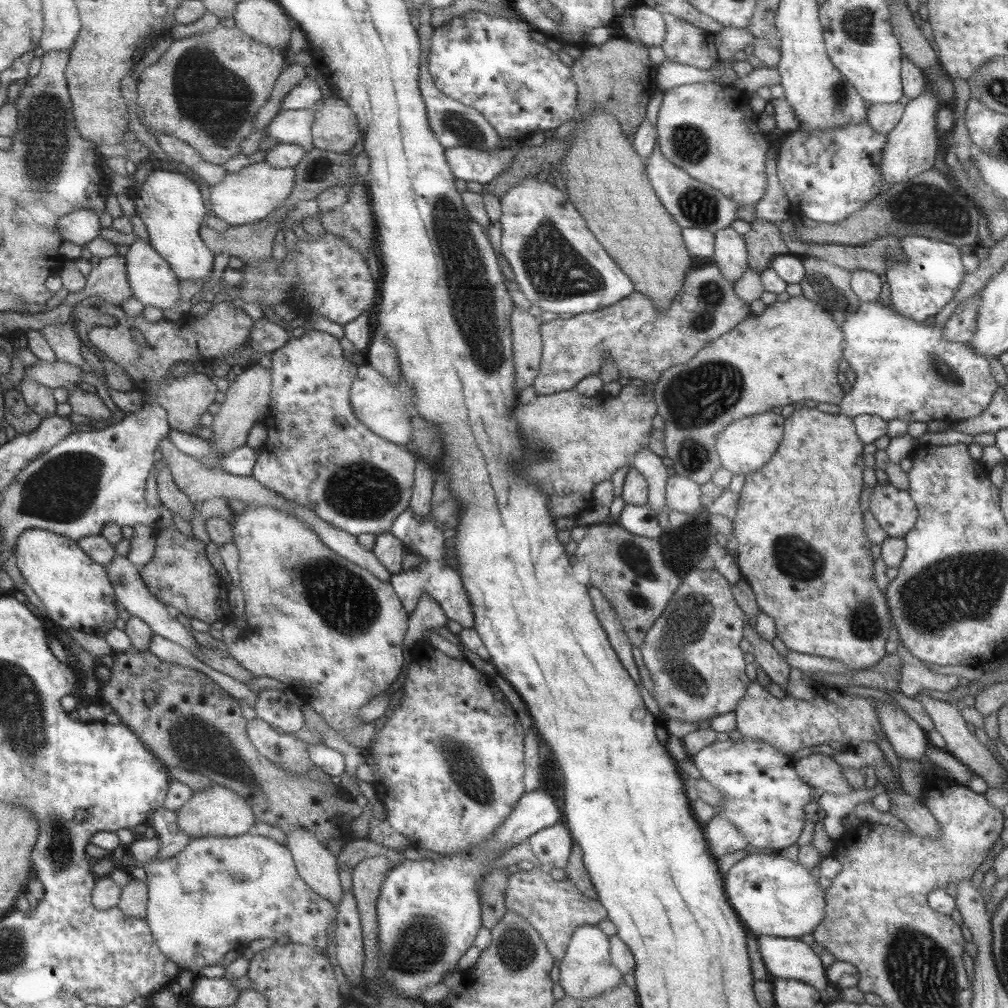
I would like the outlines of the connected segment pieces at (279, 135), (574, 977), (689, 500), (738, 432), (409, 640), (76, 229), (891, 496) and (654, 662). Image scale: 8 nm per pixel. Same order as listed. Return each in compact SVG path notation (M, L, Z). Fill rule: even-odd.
M319 98L317 105L311 108L297 110L279 110L267 126L267 135L275 138L279 143L298 144L306 152L311 150L312 136L311 125L314 121L315 111L318 109L323 98Z
M593 924L579 925L571 935L565 954L560 959L558 984L565 996L579 999L595 998L622 982L622 974L613 966L609 954L609 936Z
M677 473L666 480L665 502L668 510L691 514L700 510L702 504L699 499L700 484Z
M768 411L731 421L717 437L715 445L720 466L732 474L754 473L761 468L776 451L782 439L784 417Z
M422 594L408 617L408 627L402 642L402 655L405 658L409 655L410 647L419 638L422 638L424 630L446 626L447 619L435 600L429 598L426 594Z
M89 209L68 212L57 221L57 232L65 242L82 246L98 236L99 214Z
M889 482L886 485L874 485L868 509L889 538L905 536L918 515L909 493L895 488Z
M695 567L689 570L689 572L681 579L682 581L680 582L680 585L675 589L675 592L671 594L669 600L666 602L663 612L661 612L661 614L654 620L651 628L647 630L641 646L638 647L642 654L642 661L653 681L652 689L653 694L655 695L654 699L656 700L658 709L662 714L663 721L667 719L677 719L697 723L707 718L713 718L715 715L732 712L735 706L737 706L739 699L745 696L745 688L747 688L750 680L744 671L746 662L743 659L743 652L739 649L739 640L743 638L744 614L741 609L737 607L737 604L731 595L731 588L729 587L727 580L721 576L716 569L711 568L702 570Z

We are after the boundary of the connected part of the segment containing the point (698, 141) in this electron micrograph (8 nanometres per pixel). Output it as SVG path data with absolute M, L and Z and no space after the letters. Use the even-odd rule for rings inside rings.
M694 82L682 84L663 92L662 101L656 116L656 145L660 153L670 163L679 166L696 181L706 182L737 206L754 205L763 196L765 180L765 153L769 133L757 127L759 113L749 108L750 96L744 91L729 85L715 82Z

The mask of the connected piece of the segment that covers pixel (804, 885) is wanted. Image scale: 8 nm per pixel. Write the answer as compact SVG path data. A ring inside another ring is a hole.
M779 851L748 852L744 858L734 863L723 875L723 888L732 909L738 914L747 931L755 936L771 935L783 938L799 938L802 934L811 934L813 929L823 920L826 905L825 889L819 886L809 869L797 859L791 861Z

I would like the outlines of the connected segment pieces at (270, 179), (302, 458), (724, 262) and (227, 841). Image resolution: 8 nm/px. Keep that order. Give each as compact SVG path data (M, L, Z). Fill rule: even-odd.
M265 161L249 163L237 172L226 173L219 184L209 188L211 214L230 226L246 225L263 220L281 204L292 191L295 180L294 167L274 167Z
M304 330L300 338L291 337L283 346L271 352L270 371L272 387L269 392L269 405L266 416L269 416L267 426L273 426L273 428L269 427L269 438L261 446L259 457L256 458L250 475L255 480L258 480L259 484L264 484L269 490L280 494L288 501L295 501L296 505L307 507L319 518L322 518L325 522L331 524L331 526L339 528L339 530L344 530L353 536L363 533L380 535L389 533L393 519L408 507L412 493L412 484L414 483L416 456L411 452L411 448L408 449L406 446L399 446L386 441L385 438L381 438L378 434L371 432L371 430L357 420L357 417L353 414L353 410L351 410L351 406L349 406L349 390L356 375L356 367L348 359L343 358L337 339L333 338L331 334L327 334L327 332L317 332L317 330Z
M730 226L714 232L714 253L711 262L721 270L721 276L735 284L748 268L748 254L742 234Z
M243 833L232 837L199 837L191 838L177 854L166 859L157 859L156 861L147 861L142 863L145 871L146 888L148 889L146 915L144 919L150 928L150 933L154 938L158 949L171 962L174 962L179 971L188 970L199 974L200 970L210 964L224 964L229 958L229 954L233 953L237 946L250 943L258 938L269 938L273 936L286 935L288 941L299 945L309 945L313 950L326 955L327 939L325 938L325 929L331 921L336 918L336 907L327 902L321 896L315 894L309 886L297 875L296 868L292 859L292 854L287 850L286 846L281 846L278 842L265 838L257 834Z

